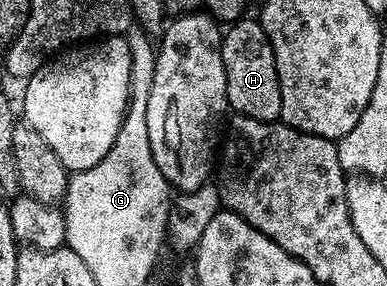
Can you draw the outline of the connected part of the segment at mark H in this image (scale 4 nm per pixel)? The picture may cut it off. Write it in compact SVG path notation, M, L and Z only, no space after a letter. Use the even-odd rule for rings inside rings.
M243 17L225 28L222 36L222 60L226 74L226 101L229 110L265 123L275 122L282 113L276 57L257 18Z

